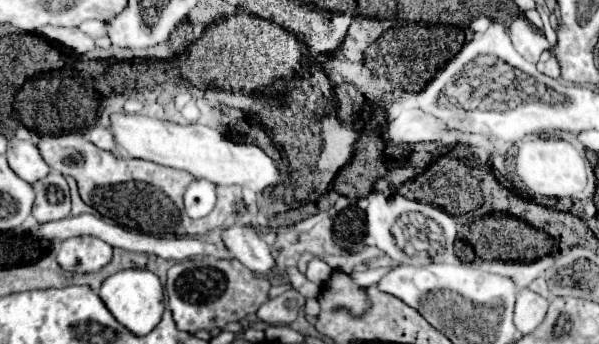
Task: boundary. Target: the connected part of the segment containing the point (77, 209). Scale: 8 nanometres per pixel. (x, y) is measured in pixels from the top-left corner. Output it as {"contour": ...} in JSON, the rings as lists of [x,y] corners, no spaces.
{"contour":[[[67,177],[67,183],[69,183],[69,189],[71,189],[71,215],[77,217],[77,215],[83,215],[83,213],[89,213],[89,215],[99,217],[99,213],[93,211],[93,207],[89,207],[89,205],[85,205],[85,203],[81,201],[79,191],[77,191],[77,185],[75,185],[75,181],[73,181],[71,177]]]}

